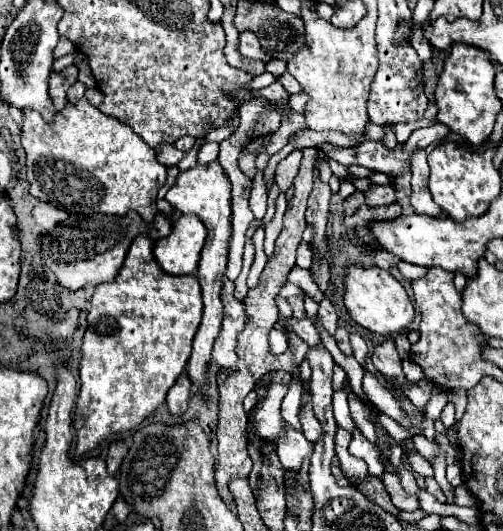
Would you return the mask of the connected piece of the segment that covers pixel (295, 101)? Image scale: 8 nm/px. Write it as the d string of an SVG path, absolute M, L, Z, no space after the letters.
M298 93L298 94L292 94L291 98L289 99L289 104L288 106L300 113L304 113L304 107L305 107L305 102L309 100L309 96L306 93Z

